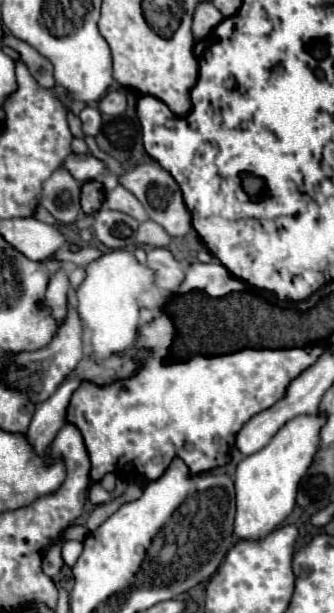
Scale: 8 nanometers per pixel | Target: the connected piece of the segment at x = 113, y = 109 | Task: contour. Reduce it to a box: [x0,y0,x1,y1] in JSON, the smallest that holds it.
[100,91,126,115]

